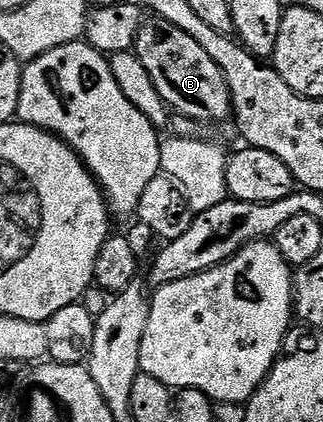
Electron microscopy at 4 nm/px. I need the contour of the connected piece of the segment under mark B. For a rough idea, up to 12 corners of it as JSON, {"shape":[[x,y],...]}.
{"shape":[[151,17],[133,50],[172,112],[232,118],[229,85],[189,33]]}

